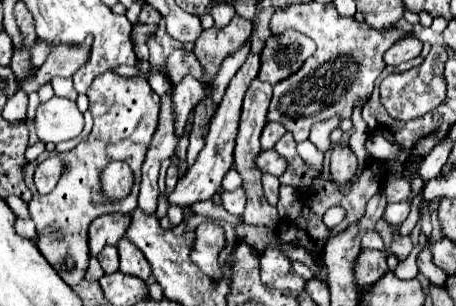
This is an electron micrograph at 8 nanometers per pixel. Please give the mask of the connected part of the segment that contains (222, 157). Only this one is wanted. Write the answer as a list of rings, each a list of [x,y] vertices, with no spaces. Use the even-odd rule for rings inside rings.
[[[250,54],[246,58],[246,62],[240,66],[240,70],[236,72],[236,76],[230,80],[228,90],[224,94],[224,98],[222,98],[222,102],[220,102],[220,106],[218,106],[212,122],[210,122],[210,132],[206,136],[206,146],[202,148],[202,152],[200,152],[198,160],[194,162],[194,166],[188,168],[188,174],[182,180],[178,180],[178,184],[176,184],[176,188],[172,192],[168,192],[168,196],[166,196],[168,206],[180,206],[180,208],[184,208],[186,204],[208,200],[220,188],[220,182],[222,182],[224,174],[234,164],[234,142],[236,142],[238,124],[240,124],[242,100],[244,100],[244,94],[246,94],[250,82],[256,78],[258,68],[260,68],[260,56],[258,54]]]

